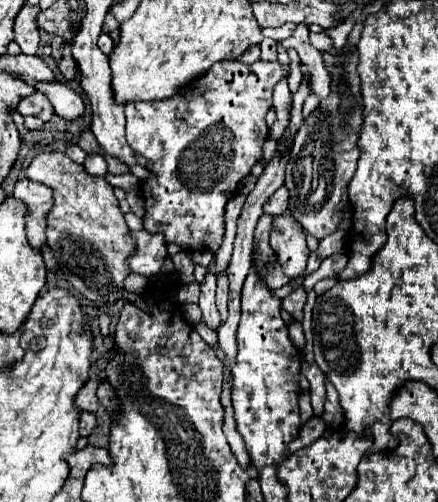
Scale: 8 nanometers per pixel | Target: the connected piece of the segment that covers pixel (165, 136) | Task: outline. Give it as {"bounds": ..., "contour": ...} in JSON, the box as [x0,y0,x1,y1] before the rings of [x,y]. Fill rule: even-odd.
{"bounds":[126,60,290,253],"contour":[[[259,60],[251,65],[220,61],[170,99],[126,103],[128,145],[148,159],[148,181],[154,183],[140,187],[142,195],[148,197],[144,199],[144,229],[148,233],[162,233],[168,243],[176,243],[184,251],[208,249],[210,253],[216,253],[220,249],[226,203],[236,195],[238,183],[250,175],[250,169],[262,157],[262,143],[268,139],[268,125],[264,117],[272,107],[272,91],[276,83],[288,75],[290,67],[284,67],[278,61]]]}

